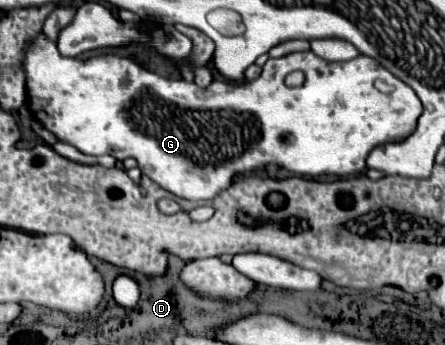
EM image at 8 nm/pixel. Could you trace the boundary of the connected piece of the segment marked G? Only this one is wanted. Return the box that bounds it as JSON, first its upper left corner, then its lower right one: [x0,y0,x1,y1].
[22,33,422,201]

